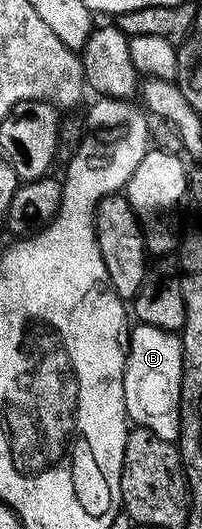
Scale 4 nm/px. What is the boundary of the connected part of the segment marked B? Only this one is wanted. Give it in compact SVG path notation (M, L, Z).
M140 323L130 331L127 344L127 363L123 369L125 408L135 426L152 430L161 440L175 442L178 436L178 402L181 400L182 344L180 335L170 330L153 328Z

